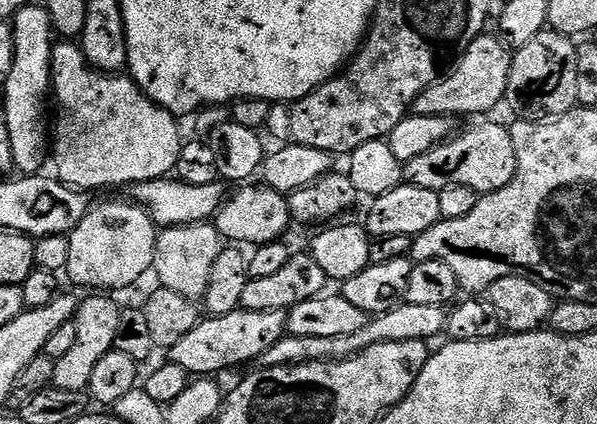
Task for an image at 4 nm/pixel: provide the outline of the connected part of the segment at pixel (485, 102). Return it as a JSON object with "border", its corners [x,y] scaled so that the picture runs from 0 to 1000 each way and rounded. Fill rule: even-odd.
{"border":[[[812,78],[777,118],[760,156],[735,191],[709,215],[690,243],[688,259],[700,271],[734,276],[749,271],[811,271],[846,241],[858,130],[843,92]]]}

